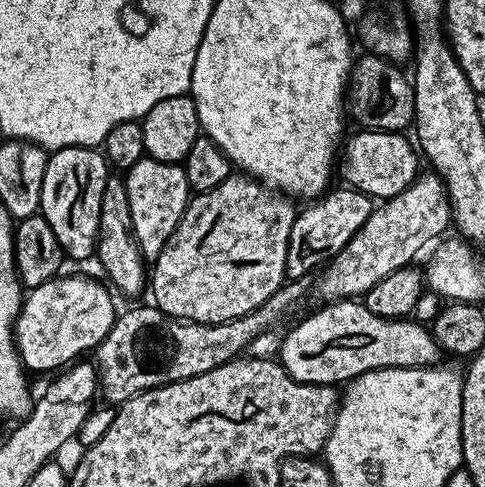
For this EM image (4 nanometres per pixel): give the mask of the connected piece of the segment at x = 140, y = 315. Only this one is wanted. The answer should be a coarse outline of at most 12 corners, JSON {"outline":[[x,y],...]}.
{"outline":[[286,281],[257,310],[183,322],[120,311],[91,354],[120,404],[242,357],[311,294]]}

